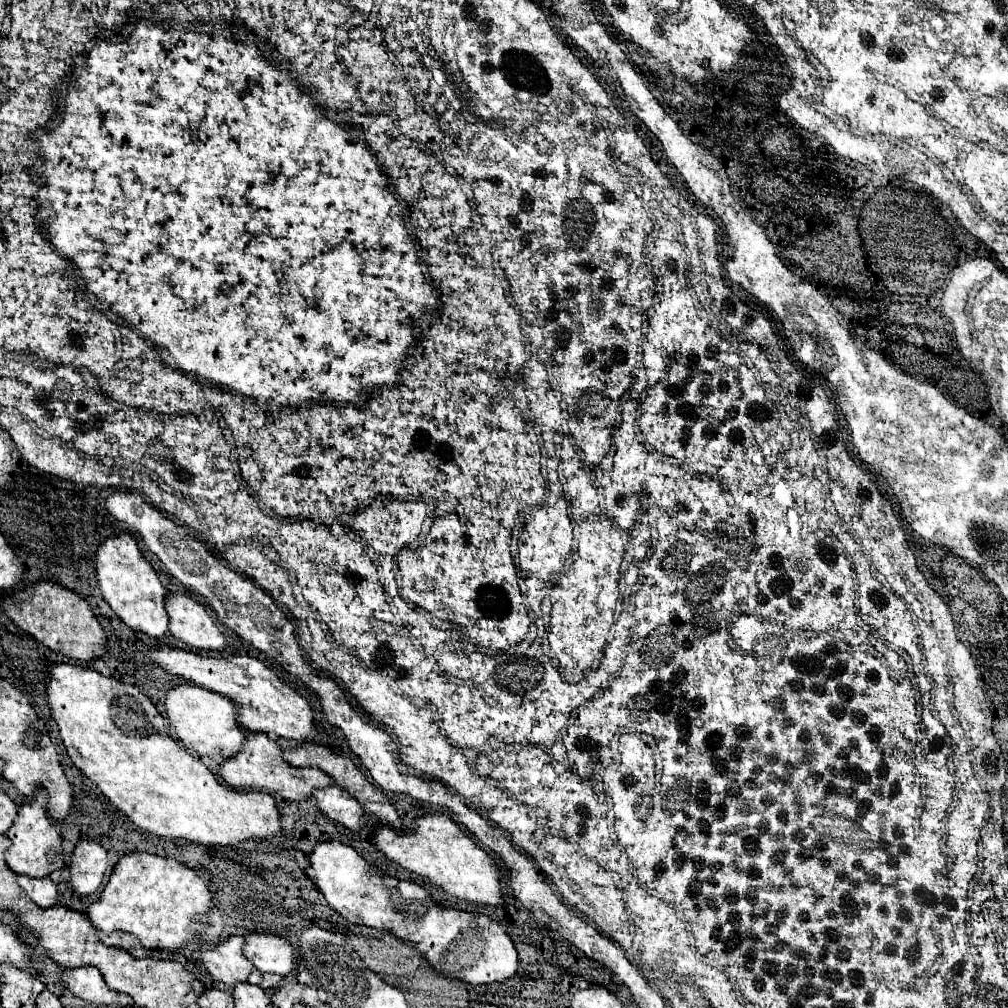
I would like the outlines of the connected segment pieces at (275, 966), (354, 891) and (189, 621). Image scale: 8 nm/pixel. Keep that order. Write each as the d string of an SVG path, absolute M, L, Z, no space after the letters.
M251 933L245 937L243 953L263 973L289 975L297 969L293 947L285 937Z
M329 841L329 843L317 843L311 851L311 865L313 871L317 873L317 887L319 891L325 895L325 899L329 901L329 905L335 911L341 911L341 917L345 917L347 921L355 923L355 925L367 925L367 927L375 927L375 929L385 929L389 933L393 933L395 937L399 937L405 943L415 945L415 949L419 949L425 957L429 957L429 961L433 961L433 969L445 977L453 977L453 979L461 979L465 983L471 985L483 985L483 983L497 983L497 981L505 981L511 979L513 973L517 971L517 951L511 943L511 937L505 933L505 929L489 919L487 915L479 915L479 913L467 913L467 911L457 911L447 907L441 909L437 907L429 893L419 887L417 883L411 881L399 881L395 877L383 875L377 867L371 867L361 855L357 855L355 849L351 849L349 845L343 845L339 841Z
M169 593L165 599L165 609L169 615L169 631L175 639L197 651L225 649L227 641L223 633L201 603L181 593Z

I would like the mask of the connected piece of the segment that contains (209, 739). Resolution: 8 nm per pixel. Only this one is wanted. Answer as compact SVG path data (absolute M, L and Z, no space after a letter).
M175 685L165 693L165 717L169 735L183 743L185 749L201 755L201 757L215 757L215 759L227 759L237 753L241 747L245 735L237 725L237 705L233 701L201 689L197 685Z

